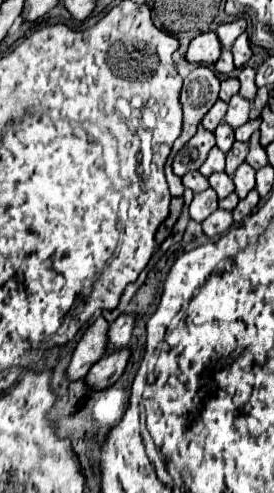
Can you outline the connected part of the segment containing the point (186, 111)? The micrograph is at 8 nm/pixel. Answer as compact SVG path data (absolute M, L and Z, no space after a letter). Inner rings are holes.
M197 66L183 80L183 88L179 94L179 102L183 106L183 130L181 136L173 142L171 150L173 156L189 138L193 138L201 118L217 102L217 94L219 94L219 78L207 66Z

